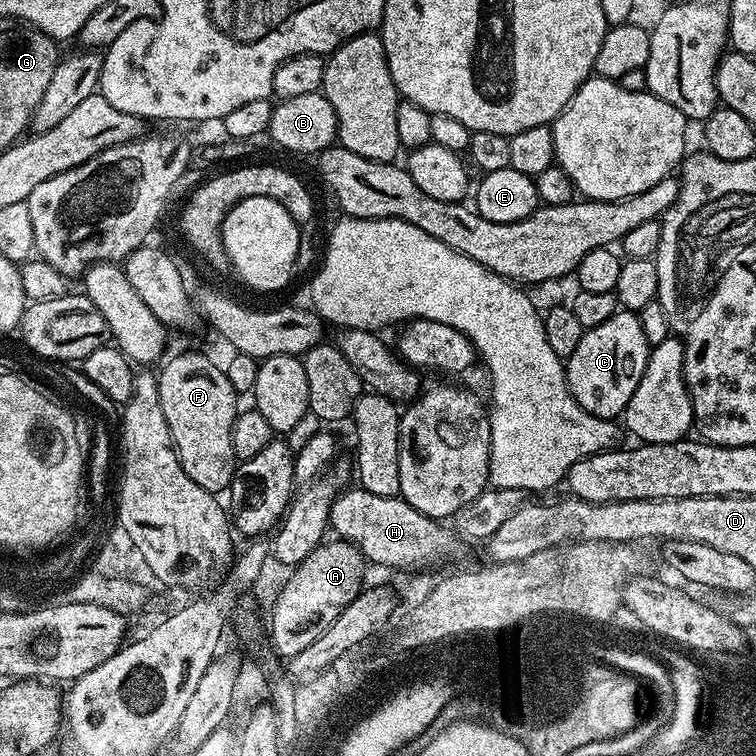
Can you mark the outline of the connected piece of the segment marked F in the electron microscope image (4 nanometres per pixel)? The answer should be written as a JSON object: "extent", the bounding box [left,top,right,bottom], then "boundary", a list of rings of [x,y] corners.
{"extent":[158,352,238,494],"boundary":[[[180,352],[168,358],[163,361],[164,369],[159,369],[158,383],[162,414],[166,414],[170,426],[172,446],[182,462],[182,470],[186,470],[202,490],[220,494],[231,485],[238,467],[232,441],[238,394],[230,386],[230,378],[226,378],[223,367],[207,360],[202,353]]]}

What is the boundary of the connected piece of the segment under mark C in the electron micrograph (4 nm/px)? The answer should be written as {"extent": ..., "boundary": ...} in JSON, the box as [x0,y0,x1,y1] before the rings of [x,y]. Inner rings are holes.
{"extent":[564,310,649,420],"boundary":[[[618,310],[602,326],[587,329],[582,342],[578,342],[578,350],[570,354],[564,369],[570,394],[582,410],[603,420],[616,420],[630,402],[630,394],[638,390],[638,382],[642,382],[649,351],[639,315]]]}

